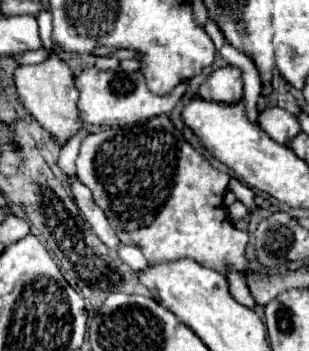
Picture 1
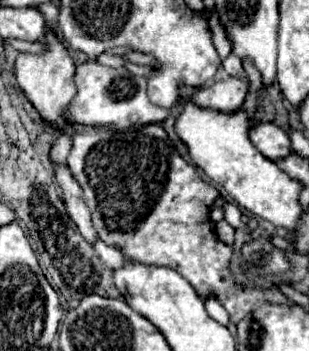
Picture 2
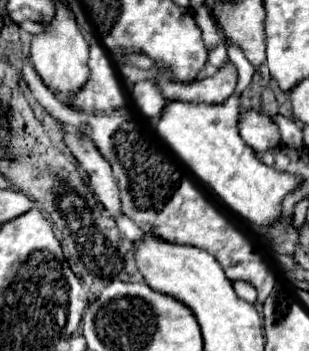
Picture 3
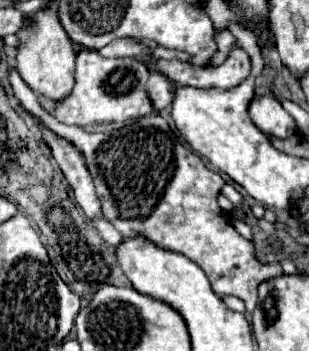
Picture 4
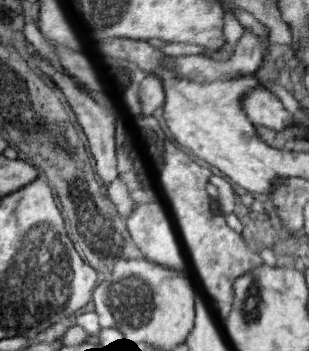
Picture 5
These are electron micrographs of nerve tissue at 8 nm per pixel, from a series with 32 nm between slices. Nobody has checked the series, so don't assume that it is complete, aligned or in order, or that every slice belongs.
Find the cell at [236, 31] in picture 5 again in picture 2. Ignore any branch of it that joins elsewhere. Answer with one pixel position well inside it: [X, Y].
[233, 64]

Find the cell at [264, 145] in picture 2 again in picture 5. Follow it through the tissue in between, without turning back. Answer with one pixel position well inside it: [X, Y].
[265, 109]

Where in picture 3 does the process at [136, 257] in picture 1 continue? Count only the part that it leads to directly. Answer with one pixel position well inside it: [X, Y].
[129, 229]

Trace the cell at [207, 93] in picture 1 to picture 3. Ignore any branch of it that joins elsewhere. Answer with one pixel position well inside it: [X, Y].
[218, 89]

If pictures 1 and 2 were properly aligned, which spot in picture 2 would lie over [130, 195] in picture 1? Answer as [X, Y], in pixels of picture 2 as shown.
[117, 198]

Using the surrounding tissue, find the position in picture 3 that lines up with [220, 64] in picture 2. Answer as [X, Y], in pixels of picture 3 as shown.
[207, 61]

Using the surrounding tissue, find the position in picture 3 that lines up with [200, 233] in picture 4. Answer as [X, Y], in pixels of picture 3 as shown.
[214, 221]

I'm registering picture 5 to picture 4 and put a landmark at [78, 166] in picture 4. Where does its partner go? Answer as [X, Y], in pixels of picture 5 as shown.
[104, 138]

